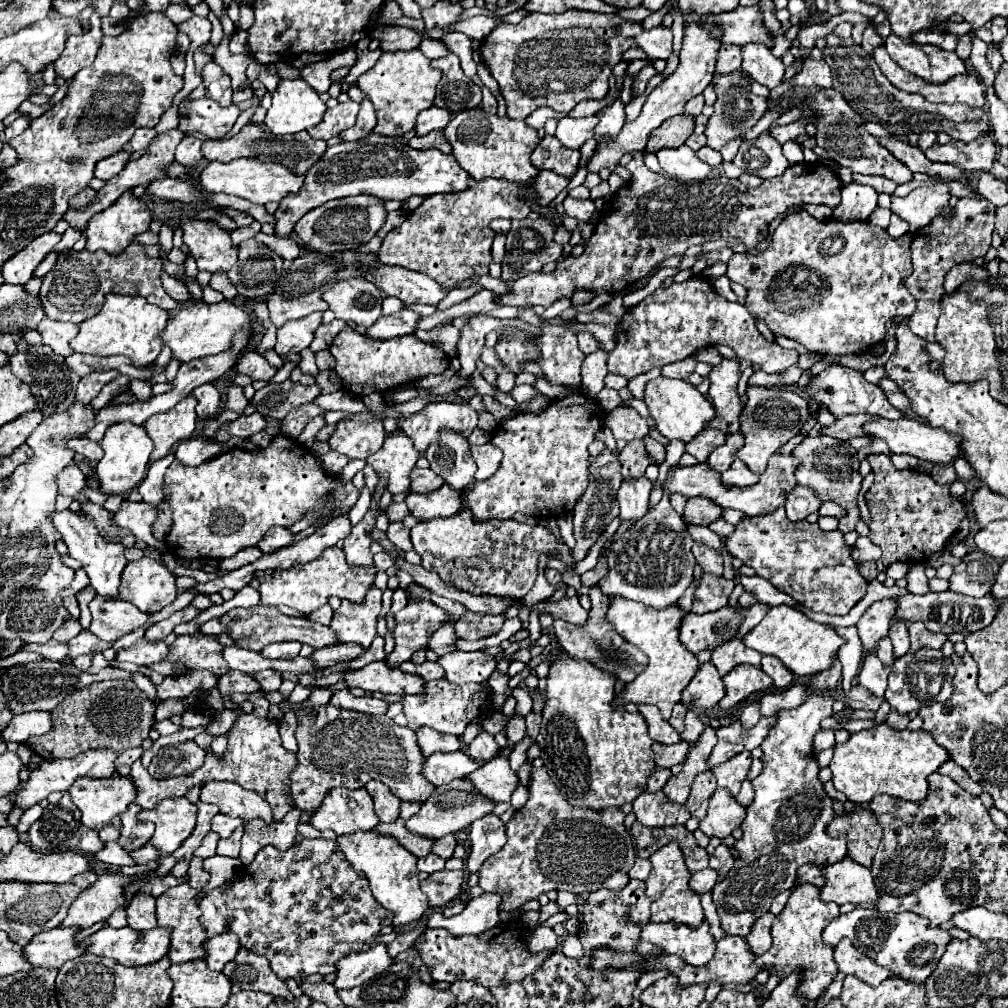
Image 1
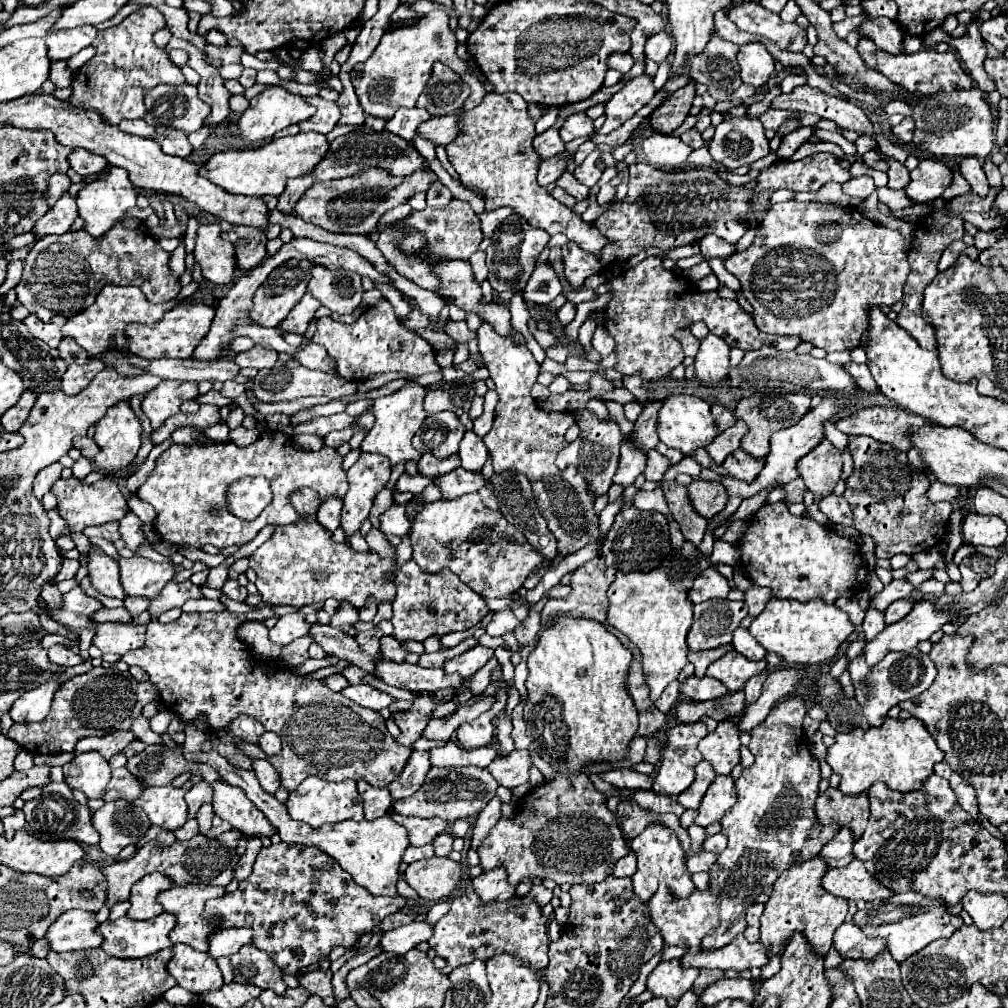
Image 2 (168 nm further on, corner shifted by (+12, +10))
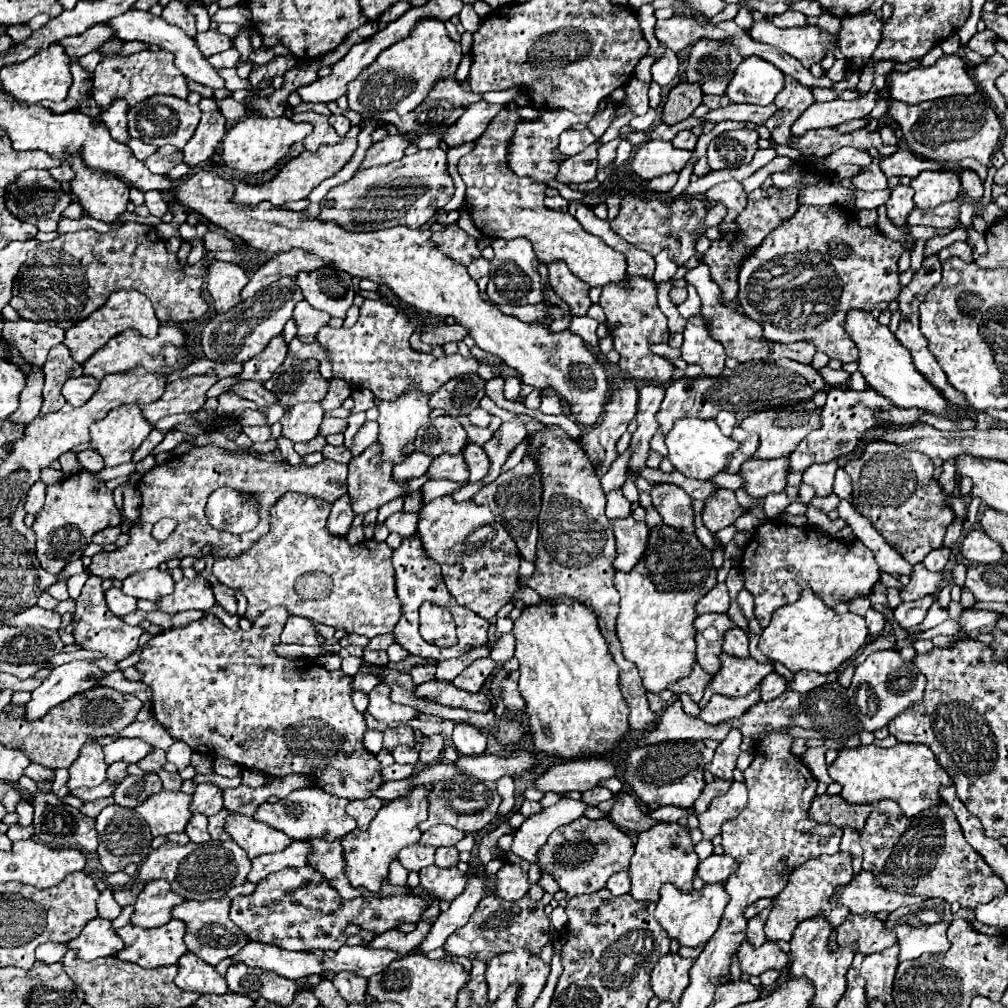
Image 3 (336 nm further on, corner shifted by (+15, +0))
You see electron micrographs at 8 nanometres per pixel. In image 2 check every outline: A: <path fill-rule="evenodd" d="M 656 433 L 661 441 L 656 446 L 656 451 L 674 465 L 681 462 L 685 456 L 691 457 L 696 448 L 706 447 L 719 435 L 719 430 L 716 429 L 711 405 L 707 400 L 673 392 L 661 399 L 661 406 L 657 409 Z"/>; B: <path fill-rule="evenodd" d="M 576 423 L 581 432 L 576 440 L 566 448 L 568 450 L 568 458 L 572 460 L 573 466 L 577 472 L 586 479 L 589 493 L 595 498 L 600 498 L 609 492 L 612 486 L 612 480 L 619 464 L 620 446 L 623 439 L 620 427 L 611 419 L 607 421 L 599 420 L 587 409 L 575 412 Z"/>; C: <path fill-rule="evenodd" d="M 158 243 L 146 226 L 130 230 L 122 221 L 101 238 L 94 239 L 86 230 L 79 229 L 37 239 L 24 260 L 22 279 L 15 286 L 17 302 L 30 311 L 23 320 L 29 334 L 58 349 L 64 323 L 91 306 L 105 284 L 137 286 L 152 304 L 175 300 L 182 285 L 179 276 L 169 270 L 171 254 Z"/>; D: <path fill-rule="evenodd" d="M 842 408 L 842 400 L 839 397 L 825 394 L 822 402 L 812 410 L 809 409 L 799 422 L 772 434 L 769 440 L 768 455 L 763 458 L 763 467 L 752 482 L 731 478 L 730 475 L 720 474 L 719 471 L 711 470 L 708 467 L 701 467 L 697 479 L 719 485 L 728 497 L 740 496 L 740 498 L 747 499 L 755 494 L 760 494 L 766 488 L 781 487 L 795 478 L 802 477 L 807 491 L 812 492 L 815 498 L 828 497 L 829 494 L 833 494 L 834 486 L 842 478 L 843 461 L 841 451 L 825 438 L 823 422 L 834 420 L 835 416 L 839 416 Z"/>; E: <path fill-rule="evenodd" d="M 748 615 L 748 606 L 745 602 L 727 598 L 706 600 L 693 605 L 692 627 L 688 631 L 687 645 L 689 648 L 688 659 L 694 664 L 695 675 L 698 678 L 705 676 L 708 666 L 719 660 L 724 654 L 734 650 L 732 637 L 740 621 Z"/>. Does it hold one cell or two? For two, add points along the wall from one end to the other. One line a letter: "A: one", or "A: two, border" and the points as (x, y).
A: two, border (661, 442), (666, 446), (677, 448), (684, 456)
B: one
C: two, border (30, 314), (34, 313), (41, 319), (48, 320), (56, 313), (60, 313), (66, 319)
D: two, border (824, 436), (795, 463), (796, 473), (799, 476)
E: two, border (730, 643), (717, 645), (709, 649), (689, 651)

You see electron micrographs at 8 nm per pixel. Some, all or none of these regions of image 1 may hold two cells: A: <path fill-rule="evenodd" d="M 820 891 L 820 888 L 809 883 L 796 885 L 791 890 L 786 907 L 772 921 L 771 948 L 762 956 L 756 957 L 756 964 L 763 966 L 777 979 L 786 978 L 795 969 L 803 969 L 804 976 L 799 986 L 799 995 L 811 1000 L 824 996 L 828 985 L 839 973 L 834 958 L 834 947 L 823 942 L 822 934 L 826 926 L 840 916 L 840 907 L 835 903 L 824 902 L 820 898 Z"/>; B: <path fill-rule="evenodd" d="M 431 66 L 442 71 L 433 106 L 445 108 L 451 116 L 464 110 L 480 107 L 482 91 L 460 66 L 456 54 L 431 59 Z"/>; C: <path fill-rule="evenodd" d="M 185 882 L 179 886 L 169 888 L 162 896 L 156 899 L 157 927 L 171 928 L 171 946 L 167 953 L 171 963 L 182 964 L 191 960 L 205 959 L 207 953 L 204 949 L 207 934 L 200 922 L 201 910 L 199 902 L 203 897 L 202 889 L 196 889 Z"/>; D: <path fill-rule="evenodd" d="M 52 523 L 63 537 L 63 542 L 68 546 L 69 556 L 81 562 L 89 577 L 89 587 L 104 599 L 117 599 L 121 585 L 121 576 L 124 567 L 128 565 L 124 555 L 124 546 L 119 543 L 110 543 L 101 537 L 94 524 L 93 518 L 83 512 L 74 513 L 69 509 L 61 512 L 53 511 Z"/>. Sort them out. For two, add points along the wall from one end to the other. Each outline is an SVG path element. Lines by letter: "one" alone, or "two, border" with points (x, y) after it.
A: one
B: one
C: one
D: one

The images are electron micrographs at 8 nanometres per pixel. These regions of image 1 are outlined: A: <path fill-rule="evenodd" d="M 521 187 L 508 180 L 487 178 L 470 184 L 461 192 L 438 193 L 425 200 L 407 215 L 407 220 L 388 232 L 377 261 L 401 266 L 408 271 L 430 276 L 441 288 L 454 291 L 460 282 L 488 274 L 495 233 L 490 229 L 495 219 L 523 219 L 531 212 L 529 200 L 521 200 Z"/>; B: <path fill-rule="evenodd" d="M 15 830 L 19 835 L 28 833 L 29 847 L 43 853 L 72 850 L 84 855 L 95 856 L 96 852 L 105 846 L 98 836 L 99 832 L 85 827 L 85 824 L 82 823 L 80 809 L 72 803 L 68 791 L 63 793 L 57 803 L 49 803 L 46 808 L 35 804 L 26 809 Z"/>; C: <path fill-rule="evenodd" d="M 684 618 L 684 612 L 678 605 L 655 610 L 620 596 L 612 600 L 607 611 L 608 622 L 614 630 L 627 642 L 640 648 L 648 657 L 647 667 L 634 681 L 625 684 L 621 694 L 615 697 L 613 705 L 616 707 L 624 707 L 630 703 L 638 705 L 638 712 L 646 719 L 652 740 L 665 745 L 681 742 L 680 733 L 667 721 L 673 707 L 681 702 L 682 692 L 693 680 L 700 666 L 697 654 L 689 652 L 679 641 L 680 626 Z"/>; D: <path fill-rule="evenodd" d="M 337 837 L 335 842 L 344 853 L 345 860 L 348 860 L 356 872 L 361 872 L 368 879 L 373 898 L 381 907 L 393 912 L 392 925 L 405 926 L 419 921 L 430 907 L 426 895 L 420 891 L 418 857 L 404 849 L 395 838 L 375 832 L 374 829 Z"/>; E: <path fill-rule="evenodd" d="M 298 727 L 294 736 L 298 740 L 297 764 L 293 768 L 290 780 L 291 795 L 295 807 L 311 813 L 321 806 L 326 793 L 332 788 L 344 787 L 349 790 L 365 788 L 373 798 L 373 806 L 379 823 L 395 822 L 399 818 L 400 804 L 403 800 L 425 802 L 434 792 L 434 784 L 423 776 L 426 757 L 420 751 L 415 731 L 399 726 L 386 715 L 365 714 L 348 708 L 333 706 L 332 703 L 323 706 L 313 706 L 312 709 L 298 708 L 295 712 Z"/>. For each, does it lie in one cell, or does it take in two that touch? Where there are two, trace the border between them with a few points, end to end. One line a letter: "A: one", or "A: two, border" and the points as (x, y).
A: one
B: two, border (43, 808), (41, 814), (27, 829), (28, 832)
C: two, border (638, 705), (654, 705), (667, 720)
D: one
E: two, border (364, 787), (371, 779), (378, 779), (401, 800)

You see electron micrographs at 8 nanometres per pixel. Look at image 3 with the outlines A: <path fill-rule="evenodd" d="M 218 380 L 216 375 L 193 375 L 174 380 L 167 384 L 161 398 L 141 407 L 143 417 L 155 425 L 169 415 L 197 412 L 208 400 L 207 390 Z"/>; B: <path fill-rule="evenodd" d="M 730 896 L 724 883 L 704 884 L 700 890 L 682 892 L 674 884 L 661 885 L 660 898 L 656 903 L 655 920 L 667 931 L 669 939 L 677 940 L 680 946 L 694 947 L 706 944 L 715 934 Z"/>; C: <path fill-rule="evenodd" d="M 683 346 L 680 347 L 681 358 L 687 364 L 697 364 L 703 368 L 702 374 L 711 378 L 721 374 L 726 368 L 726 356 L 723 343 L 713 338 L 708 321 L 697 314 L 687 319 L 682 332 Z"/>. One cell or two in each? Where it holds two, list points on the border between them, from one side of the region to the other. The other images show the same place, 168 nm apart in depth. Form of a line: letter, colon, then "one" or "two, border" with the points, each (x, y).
A: one
B: one
C: one

